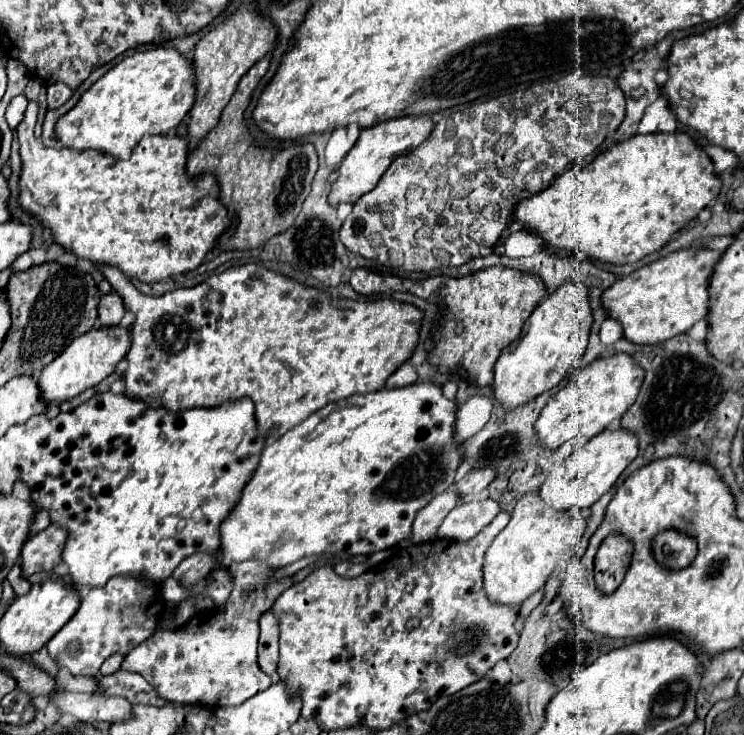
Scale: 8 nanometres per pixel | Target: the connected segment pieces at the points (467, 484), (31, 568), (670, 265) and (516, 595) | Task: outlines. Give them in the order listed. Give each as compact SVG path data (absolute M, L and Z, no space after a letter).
M491 467L473 469L473 471L469 471L463 479L459 479L455 487L459 489L459 493L461 493L463 497L467 497L467 495L473 495L473 493L483 491L495 477L497 477L497 473L495 473L495 469L491 469Z
M49 525L45 531L27 539L21 551L23 577L37 571L51 571L61 563L61 553L67 541L67 531L59 525Z
M681 249L669 253L627 277L621 277L603 293L603 307L625 331L625 337L639 345L663 343L681 335L709 313L709 279L721 253L713 249Z
M531 491L517 499L511 511L511 521L493 539L485 555L483 573L487 597L495 603L519 607L529 595L541 589L551 577L559 555L564 553L564 559L568 552L575 555L579 541L587 529L586 514L587 512L580 509L557 511L541 499L539 491Z

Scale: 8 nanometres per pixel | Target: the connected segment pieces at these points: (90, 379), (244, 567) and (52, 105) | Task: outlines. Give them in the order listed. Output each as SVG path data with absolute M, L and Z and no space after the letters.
M93 327L89 333L75 337L69 349L61 353L49 367L43 369L39 377L41 393L47 403L63 403L81 391L99 385L105 377L115 371L115 365L129 353L131 349L131 333L127 327Z
M241 561L231 563L227 567L231 579L233 579L233 591L223 605L223 609L217 609L213 613L197 613L191 621L181 625L175 631L163 629L157 631L149 641L143 641L137 645L129 655L125 655L121 669L139 673L145 677L157 691L161 699L167 699L171 703L195 703L205 707L223 707L223 705L241 705L249 697L253 697L259 691L265 691L271 685L271 679L259 669L257 665L257 639L259 639L259 617L269 611L275 603L275 599L293 585L291 577L275 579L275 569L267 563L259 561Z
M57 83L49 87L49 109L59 109L69 101L73 91L65 83Z

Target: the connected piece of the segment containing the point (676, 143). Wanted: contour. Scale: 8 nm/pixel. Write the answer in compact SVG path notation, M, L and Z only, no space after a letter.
M683 131L635 135L617 147L599 153L587 167L573 167L559 175L545 191L521 201L513 221L521 221L525 229L541 235L547 247L587 251L603 263L635 263L645 255L659 251L669 239L679 233L687 221L709 207L721 191L721 179L715 173L709 155Z

